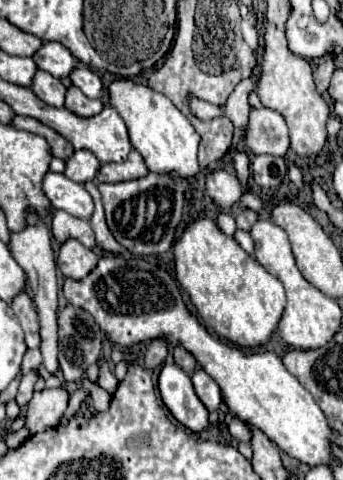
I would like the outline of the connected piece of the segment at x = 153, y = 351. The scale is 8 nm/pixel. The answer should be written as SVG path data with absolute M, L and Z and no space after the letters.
M153 340L145 352L145 358L143 358L145 366L149 370L155 370L159 364L163 364L163 360L167 356L167 348L169 348L169 344L165 340Z

